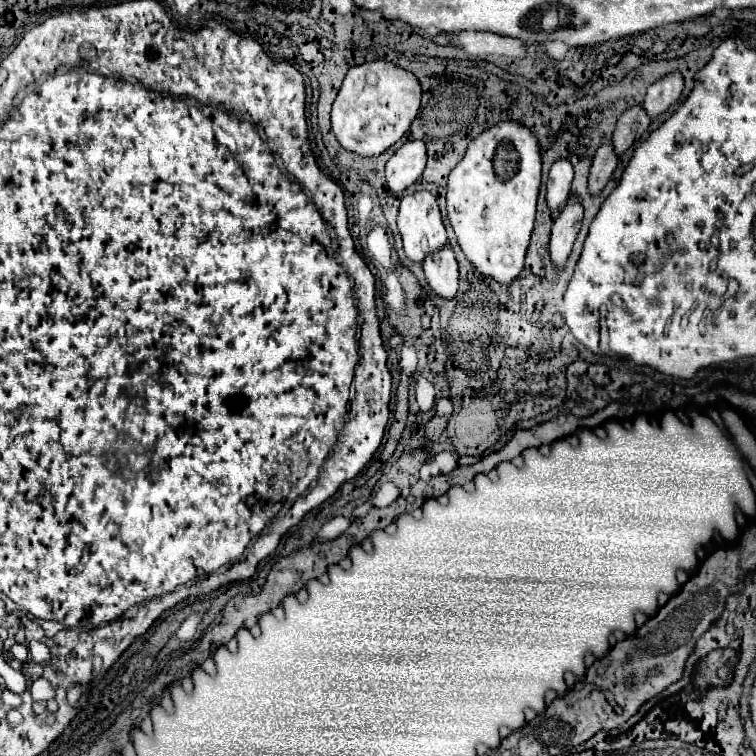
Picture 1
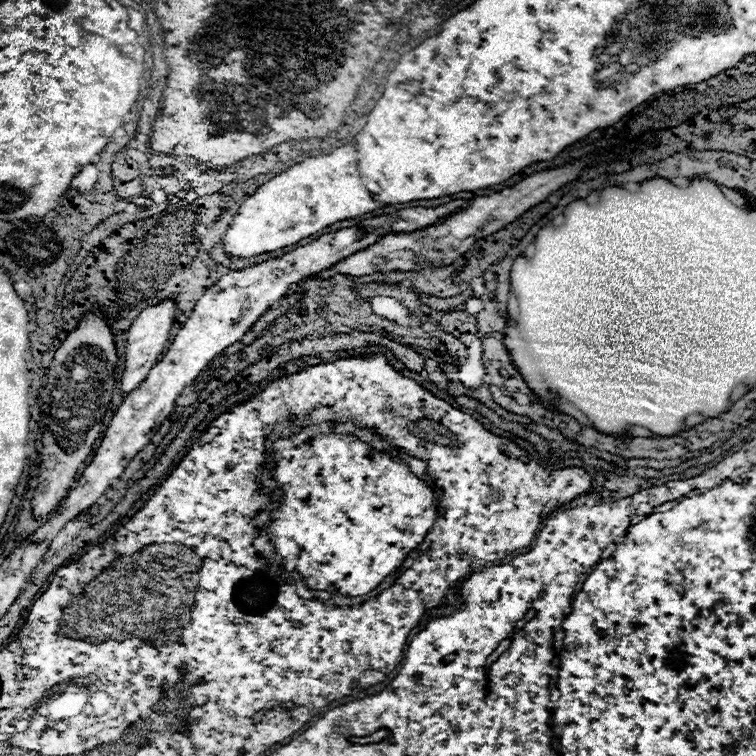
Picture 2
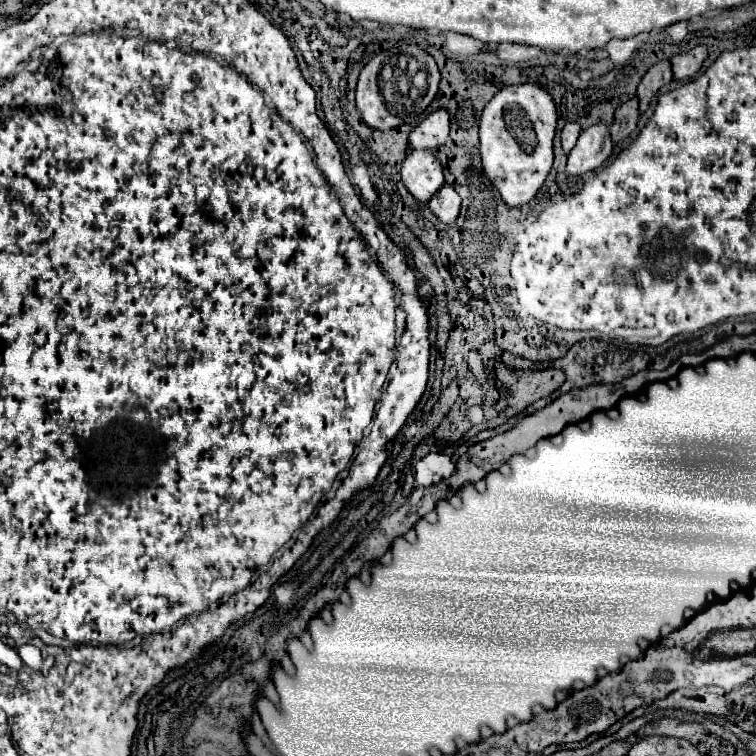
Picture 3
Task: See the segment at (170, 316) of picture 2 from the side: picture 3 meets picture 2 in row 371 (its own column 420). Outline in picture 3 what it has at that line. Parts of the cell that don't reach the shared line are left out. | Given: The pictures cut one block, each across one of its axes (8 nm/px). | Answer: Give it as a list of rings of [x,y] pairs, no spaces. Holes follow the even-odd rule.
[[[444,108],[432,112],[422,124],[410,132],[410,148],[414,150],[436,150],[448,138],[450,116]]]

